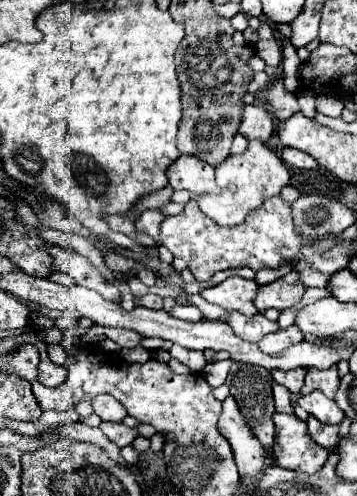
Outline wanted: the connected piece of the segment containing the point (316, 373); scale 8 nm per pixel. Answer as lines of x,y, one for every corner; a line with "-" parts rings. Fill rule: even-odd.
330,367
330,369
326,369
326,371
308,369
306,383
304,383
304,387
302,387
302,395
308,395
308,393
312,393
312,391
322,391
326,397
334,399
338,385
340,385
340,377
338,377
338,373
336,373
336,367

